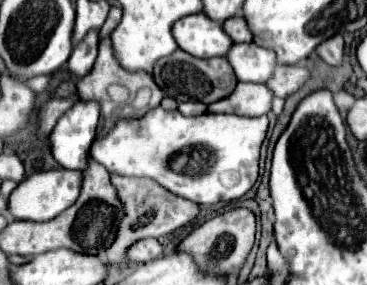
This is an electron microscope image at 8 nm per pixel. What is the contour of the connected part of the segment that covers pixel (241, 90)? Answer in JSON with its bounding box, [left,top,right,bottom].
[208,82,274,116]

